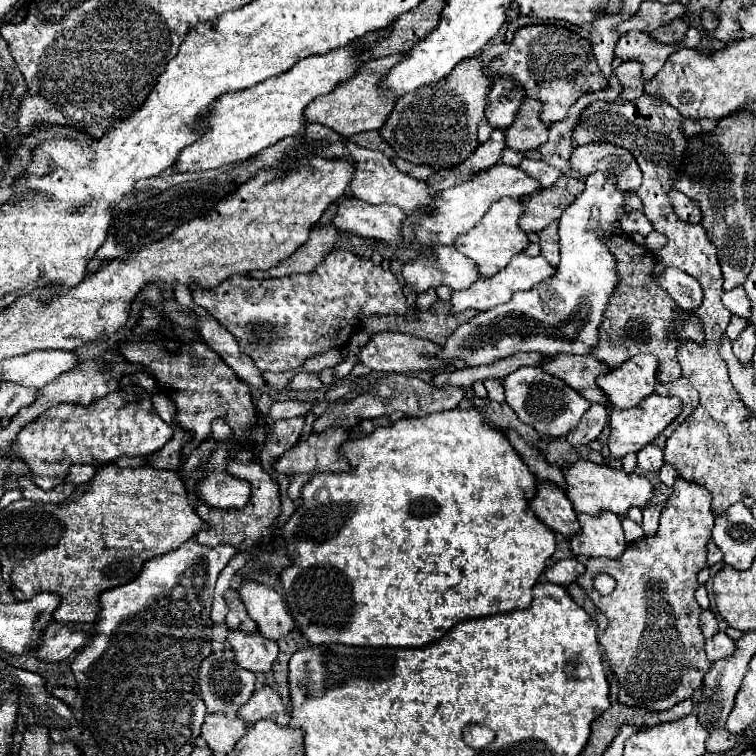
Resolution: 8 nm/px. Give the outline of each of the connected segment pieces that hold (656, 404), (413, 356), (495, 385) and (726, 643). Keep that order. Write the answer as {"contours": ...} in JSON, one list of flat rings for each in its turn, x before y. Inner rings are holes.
{"contours":[[[648,395,648,399,642,399,638,407,630,409,612,409,608,415,610,421,610,437,608,437,608,449,612,459,622,459,628,453,638,453,642,447,646,447,654,437,658,437,664,427,680,413,680,399,678,397,662,397,662,395]],[[380,331,372,335,372,339,356,353,356,357,360,363,376,371,410,373,410,371,426,371,440,367,442,365,440,361,424,357,424,355,434,355,438,351,440,347,432,341,406,333]],[[486,379,484,385,486,385,488,393,487,397,489,399,492,399,492,401,498,401,498,403,504,401,504,385,502,385,500,379]],[[718,631,714,637,706,639,706,653,708,653,710,661,732,655,734,653,734,641,724,631]]]}

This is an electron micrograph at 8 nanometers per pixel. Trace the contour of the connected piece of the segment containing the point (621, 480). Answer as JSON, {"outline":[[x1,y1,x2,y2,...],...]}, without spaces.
{"outline":[[576,461,564,463,562,473,566,479,566,495,574,505,576,513,596,515,600,511,612,511,616,515,624,515,630,507,642,507,652,499,652,485,644,475,624,473,622,469,612,469,604,465,596,465,592,461]]}

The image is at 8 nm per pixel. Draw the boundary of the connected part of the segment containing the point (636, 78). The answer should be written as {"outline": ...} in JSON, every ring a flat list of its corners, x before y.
{"outline":[[624,61,622,65,618,65,614,69,614,73,618,75,618,81,622,83,622,99,630,101,630,99,638,99,644,91,644,79,642,79,642,65,638,61]]}

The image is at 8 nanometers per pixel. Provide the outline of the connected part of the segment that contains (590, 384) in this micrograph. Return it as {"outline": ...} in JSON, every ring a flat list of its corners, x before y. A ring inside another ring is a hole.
{"outline":[[558,353,554,357,548,357,540,363,540,367,558,379,562,379,566,385,570,385,574,391,578,391,584,399,590,403,606,405,606,397,596,385,596,377,608,373,608,369,594,357,594,355,570,355,570,353]]}

